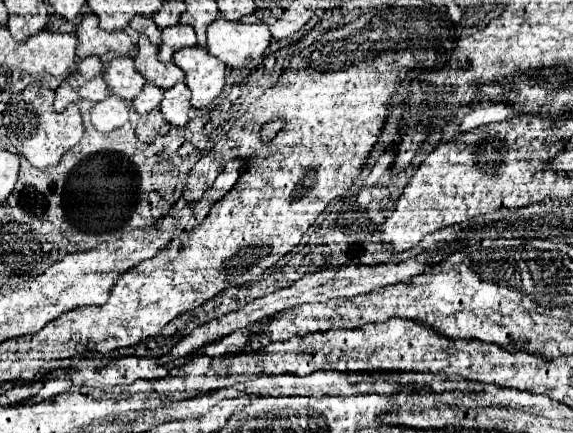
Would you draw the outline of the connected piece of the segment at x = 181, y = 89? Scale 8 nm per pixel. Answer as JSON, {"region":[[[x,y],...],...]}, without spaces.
{"region":[[[178,82],[176,86],[168,88],[162,98],[162,114],[164,118],[174,126],[184,126],[188,122],[190,112],[190,90],[184,82]]]}

